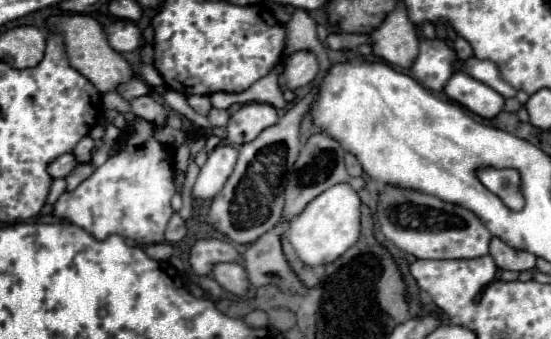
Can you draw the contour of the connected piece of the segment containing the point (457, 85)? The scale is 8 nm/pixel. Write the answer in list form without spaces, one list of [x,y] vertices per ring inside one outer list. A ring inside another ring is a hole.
[[[465,72],[453,74],[453,78],[445,86],[445,94],[483,118],[495,118],[505,104],[505,98],[501,94]]]

